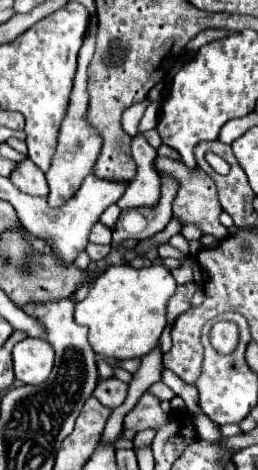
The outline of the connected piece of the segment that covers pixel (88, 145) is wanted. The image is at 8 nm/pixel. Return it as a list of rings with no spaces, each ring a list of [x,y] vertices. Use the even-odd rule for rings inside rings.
[[[87,34],[85,40],[83,40],[83,46],[79,50],[79,68],[77,68],[77,76],[75,76],[75,82],[73,82],[73,92],[71,92],[71,100],[69,100],[69,112],[67,112],[63,124],[61,124],[59,144],[57,144],[57,152],[53,156],[53,164],[51,164],[49,172],[45,174],[47,182],[49,182],[47,202],[53,208],[63,206],[79,190],[79,184],[83,184],[85,176],[91,174],[91,170],[95,166],[95,160],[97,160],[97,154],[101,150],[101,136],[89,124],[85,124],[87,66],[89,66],[91,58],[93,58],[93,52],[95,52],[95,34]]]

